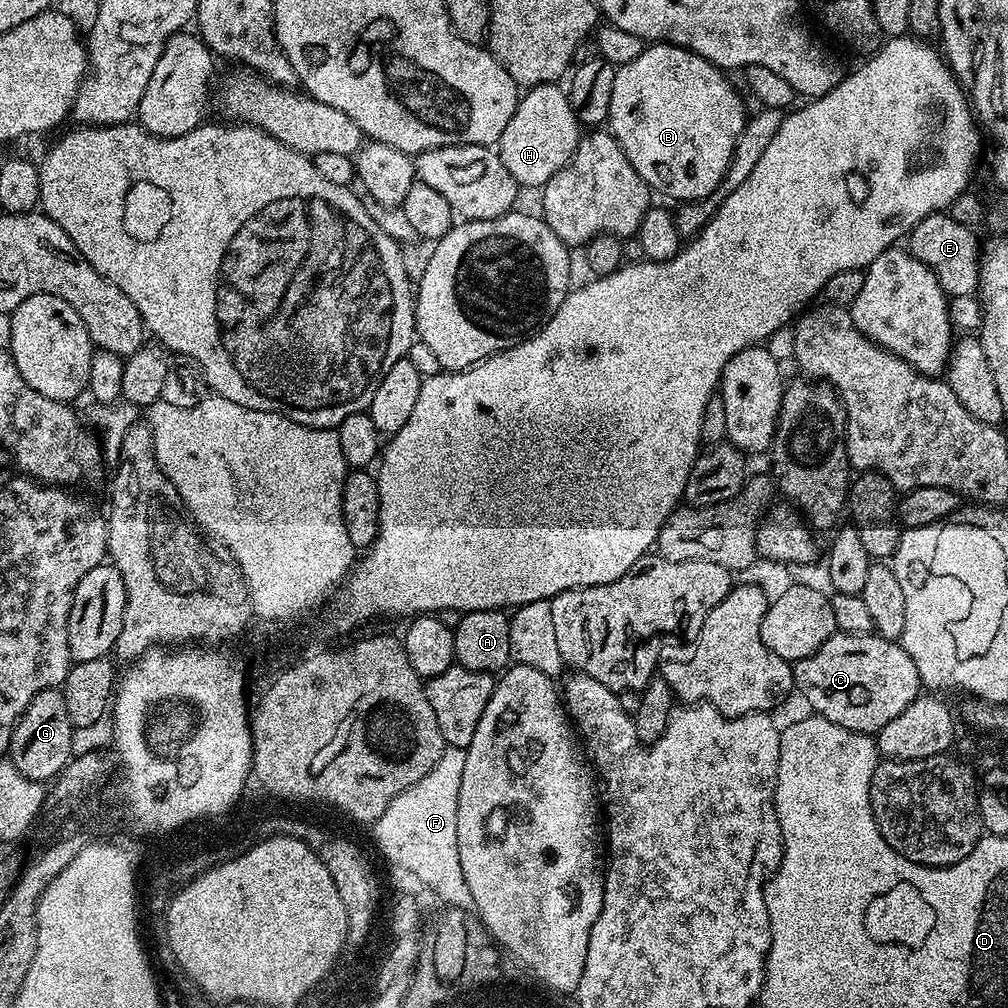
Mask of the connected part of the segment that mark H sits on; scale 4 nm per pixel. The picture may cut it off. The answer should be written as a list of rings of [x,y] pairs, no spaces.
[[[554,83],[527,89],[514,110],[514,118],[510,118],[506,130],[502,130],[498,145],[500,161],[510,170],[517,185],[539,189],[566,166],[578,146],[582,125],[576,119],[567,91],[560,87],[559,83]]]

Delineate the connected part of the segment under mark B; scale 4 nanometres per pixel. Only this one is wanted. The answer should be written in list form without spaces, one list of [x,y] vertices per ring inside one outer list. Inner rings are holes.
[[[663,42],[649,43],[634,62],[616,68],[606,128],[653,193],[661,192],[675,202],[695,202],[709,199],[719,189],[746,119],[735,86],[724,76],[727,75],[706,58]]]

